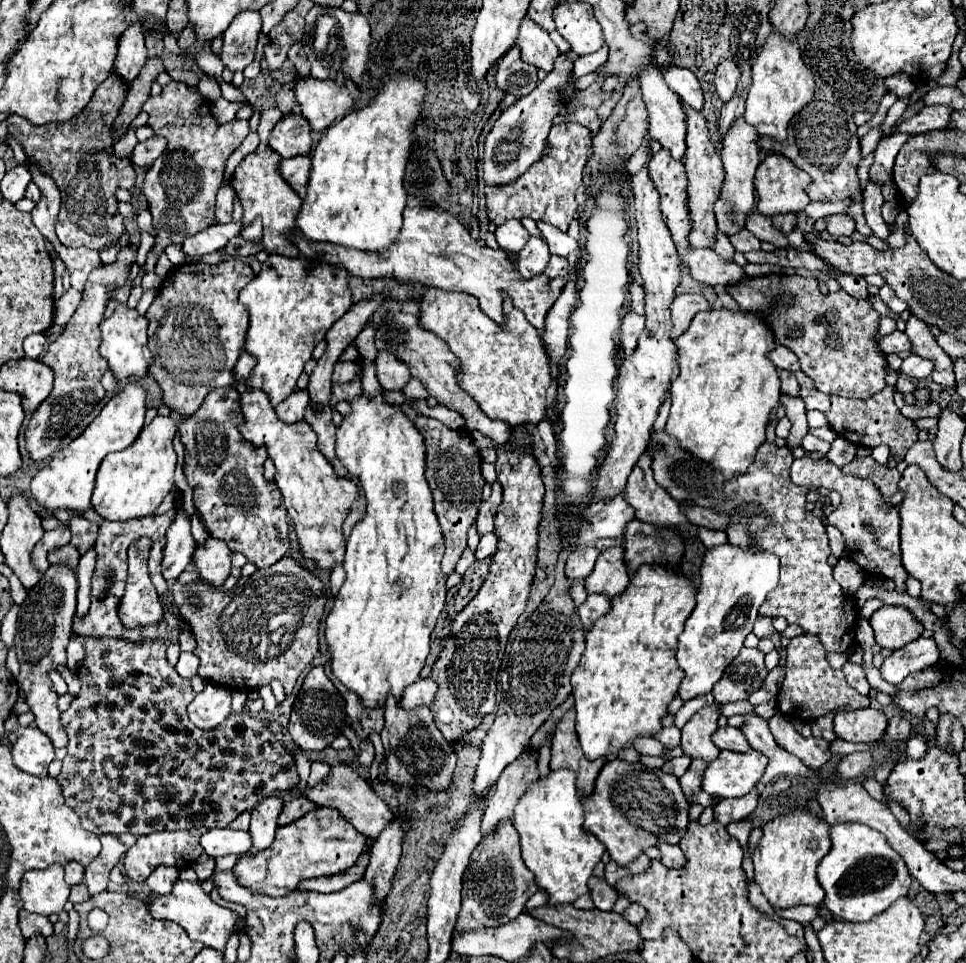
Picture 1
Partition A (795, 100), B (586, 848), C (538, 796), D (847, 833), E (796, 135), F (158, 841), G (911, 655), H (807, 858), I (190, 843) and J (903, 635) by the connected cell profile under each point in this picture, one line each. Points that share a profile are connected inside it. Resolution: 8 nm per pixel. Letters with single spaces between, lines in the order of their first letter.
A
B C
D
E
F I
G
H
J

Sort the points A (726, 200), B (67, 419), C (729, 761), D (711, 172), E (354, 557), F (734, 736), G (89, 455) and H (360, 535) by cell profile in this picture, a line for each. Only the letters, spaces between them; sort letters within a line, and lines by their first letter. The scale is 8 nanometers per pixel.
A
B
C
D
E H
F
G

